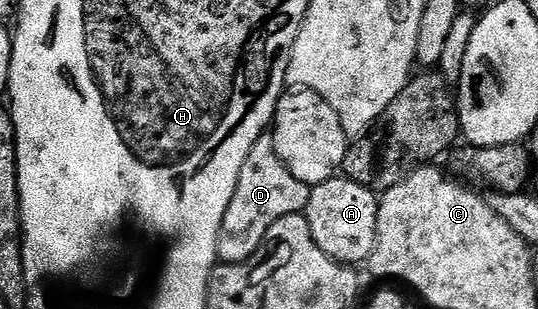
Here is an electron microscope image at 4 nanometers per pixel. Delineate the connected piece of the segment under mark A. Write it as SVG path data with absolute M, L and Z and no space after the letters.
M346 178L326 180L312 187L306 218L313 230L313 242L339 264L362 265L373 254L377 242L379 196L371 189Z

